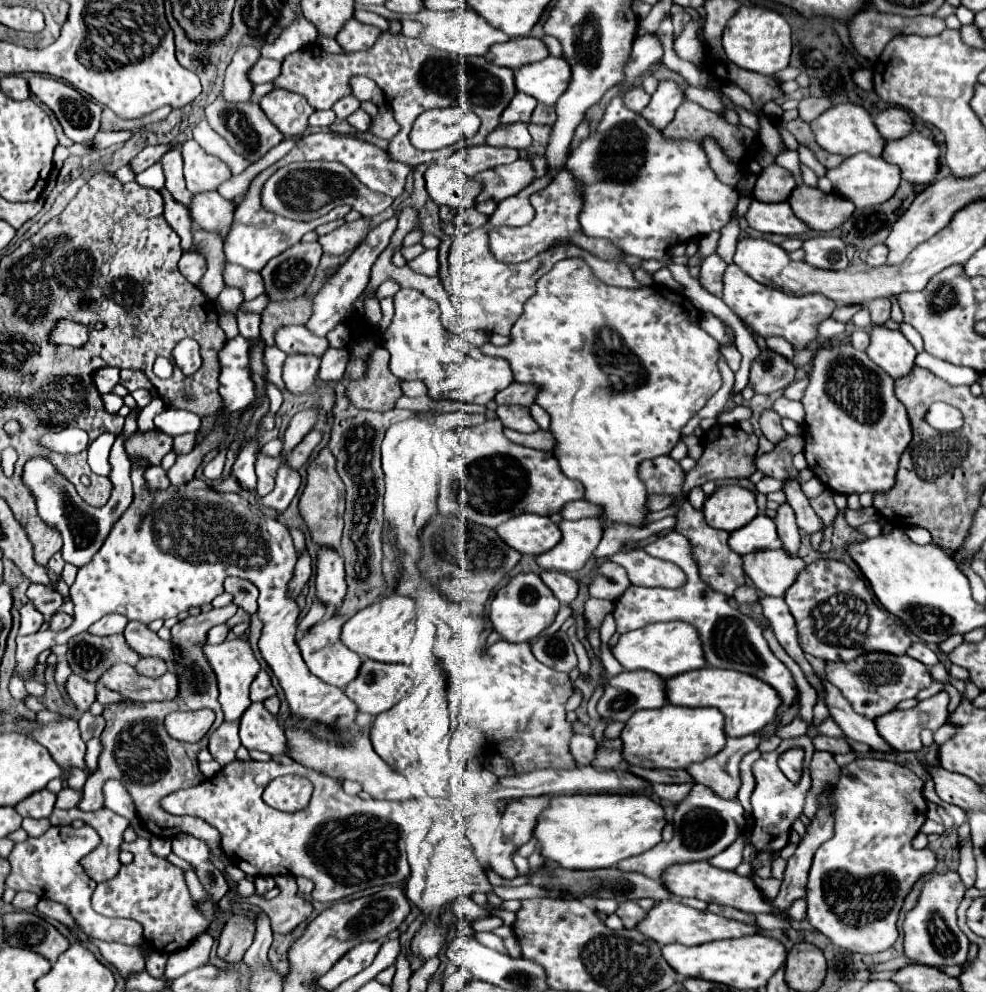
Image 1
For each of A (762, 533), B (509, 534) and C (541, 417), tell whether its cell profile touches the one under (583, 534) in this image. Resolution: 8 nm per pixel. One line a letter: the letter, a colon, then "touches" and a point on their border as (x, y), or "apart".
A: apart
B: touches (553, 546)
C: apart

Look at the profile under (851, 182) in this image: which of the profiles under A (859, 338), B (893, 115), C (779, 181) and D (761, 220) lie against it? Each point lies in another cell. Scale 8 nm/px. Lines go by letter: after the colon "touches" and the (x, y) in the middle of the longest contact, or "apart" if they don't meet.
A: apart
B: apart
C: apart
D: apart

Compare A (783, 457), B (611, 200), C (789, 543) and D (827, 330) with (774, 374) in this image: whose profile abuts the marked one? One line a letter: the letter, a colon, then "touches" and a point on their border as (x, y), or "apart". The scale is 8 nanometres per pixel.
A: apart
B: touches (752, 364)
C: apart
D: apart

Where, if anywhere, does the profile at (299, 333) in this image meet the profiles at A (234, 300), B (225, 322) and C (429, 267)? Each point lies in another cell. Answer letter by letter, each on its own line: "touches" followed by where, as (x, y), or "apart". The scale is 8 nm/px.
A: apart
B: apart
C: apart

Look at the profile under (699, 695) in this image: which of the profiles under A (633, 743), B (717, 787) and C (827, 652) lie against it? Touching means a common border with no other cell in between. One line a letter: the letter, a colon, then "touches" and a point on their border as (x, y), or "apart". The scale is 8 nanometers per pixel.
A: touches (703, 707)
B: touches (744, 735)
C: apart

